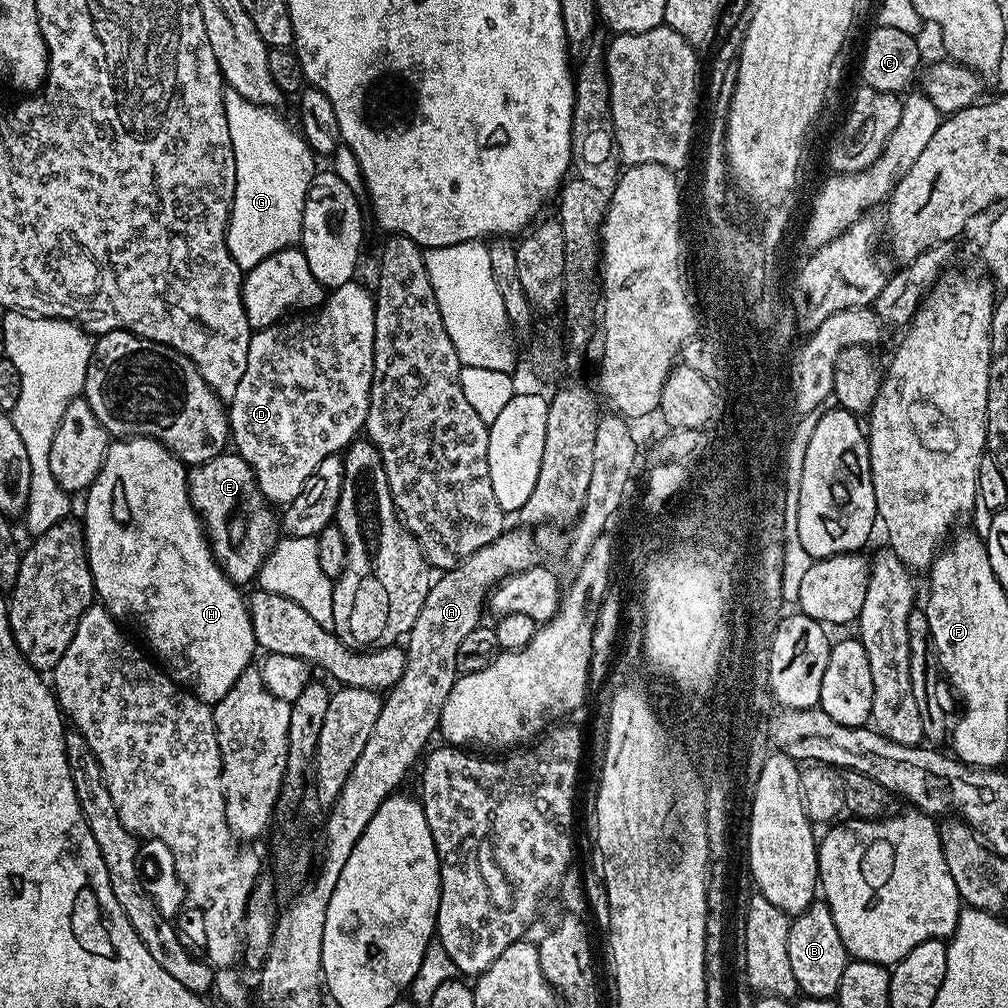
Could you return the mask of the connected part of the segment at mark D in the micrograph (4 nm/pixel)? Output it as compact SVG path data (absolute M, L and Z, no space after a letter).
M353 282L331 289L327 293L324 303L307 314L296 314L269 328L253 331L246 358L246 374L242 374L242 382L238 382L238 391L234 393L234 398L227 405L226 411L231 443L234 445L235 451L239 452L241 458L248 463L250 470L254 470L254 478L269 504L273 506L292 504L294 498L298 498L298 494L302 494L306 482L316 473L318 466L322 466L322 462L326 458L343 453L348 445L361 435L364 419L368 416L368 403L370 402L372 379L374 378L375 317L376 302L373 293L369 289L367 292L359 282Z

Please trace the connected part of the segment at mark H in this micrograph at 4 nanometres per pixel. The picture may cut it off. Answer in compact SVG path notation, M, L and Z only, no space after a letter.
M148 436L120 438L109 443L108 453L102 462L102 470L98 470L98 478L94 478L94 482L86 490L84 498L84 516L82 515L84 545L88 551L92 586L99 603L108 609L110 615L119 618L121 621L133 620L144 631L149 646L156 651L157 657L155 656L155 659L159 661L164 671L177 684L187 688L193 696L197 696L205 702L215 702L226 698L226 694L230 694L234 682L238 682L238 678L253 663L252 655L258 652L258 645L254 634L254 626L250 622L245 593L240 593L243 591L233 584L232 580L220 568L216 557L212 555L212 545L208 543L200 514L194 510L194 506L190 502L188 468L166 445L160 444L157 440L151 440Z

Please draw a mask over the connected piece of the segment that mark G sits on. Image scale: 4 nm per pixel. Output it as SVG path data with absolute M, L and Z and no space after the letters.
M228 90L224 94L224 109L236 167L228 249L240 269L247 270L278 250L299 245L306 194L312 187L318 160L299 131L271 107L255 104Z

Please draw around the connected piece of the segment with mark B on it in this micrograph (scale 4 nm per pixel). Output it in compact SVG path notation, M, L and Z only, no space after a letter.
M814 902L789 923L788 949L790 970L794 970L796 987L804 996L827 1000L839 993L842 970L846 970L850 957L842 938L838 938L838 926L834 926L827 903Z

